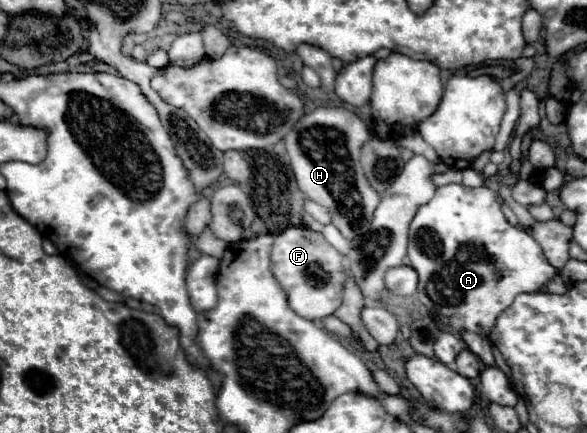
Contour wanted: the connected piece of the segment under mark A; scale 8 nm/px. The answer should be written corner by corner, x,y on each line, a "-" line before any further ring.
449,184
437,188
433,200
421,206
409,228
409,264
419,274
417,298
419,302
445,326
457,332
473,332
489,336
497,324
499,314
509,308
517,294
541,292
555,276
557,270
547,262
535,238
517,226
511,226
501,212
497,192
487,186
469,188
463,184

